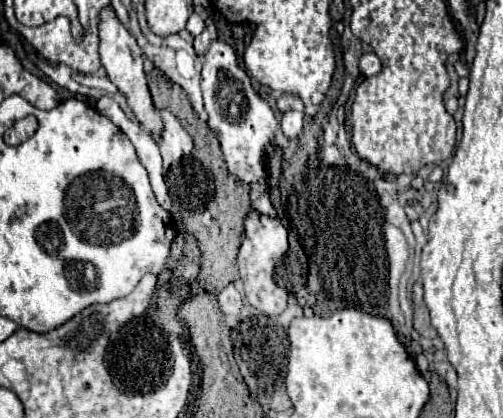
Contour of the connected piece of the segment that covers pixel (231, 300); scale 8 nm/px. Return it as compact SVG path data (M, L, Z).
M229 284L227 288L223 288L219 294L217 294L217 300L219 300L219 308L225 316L231 316L231 314L239 314L241 310L241 294L237 292L237 288L233 284Z

